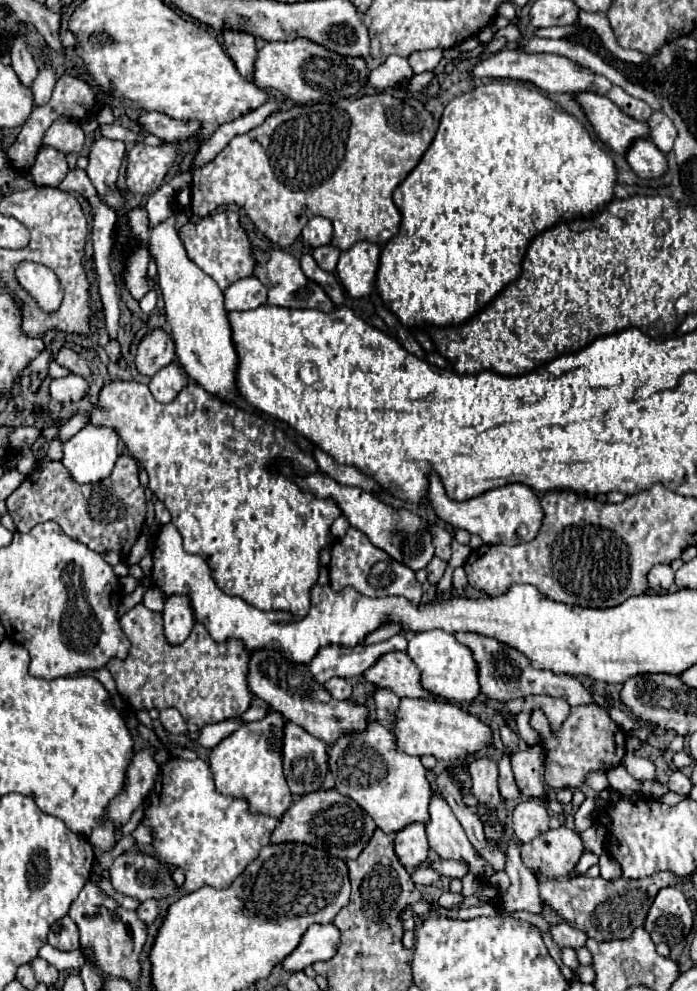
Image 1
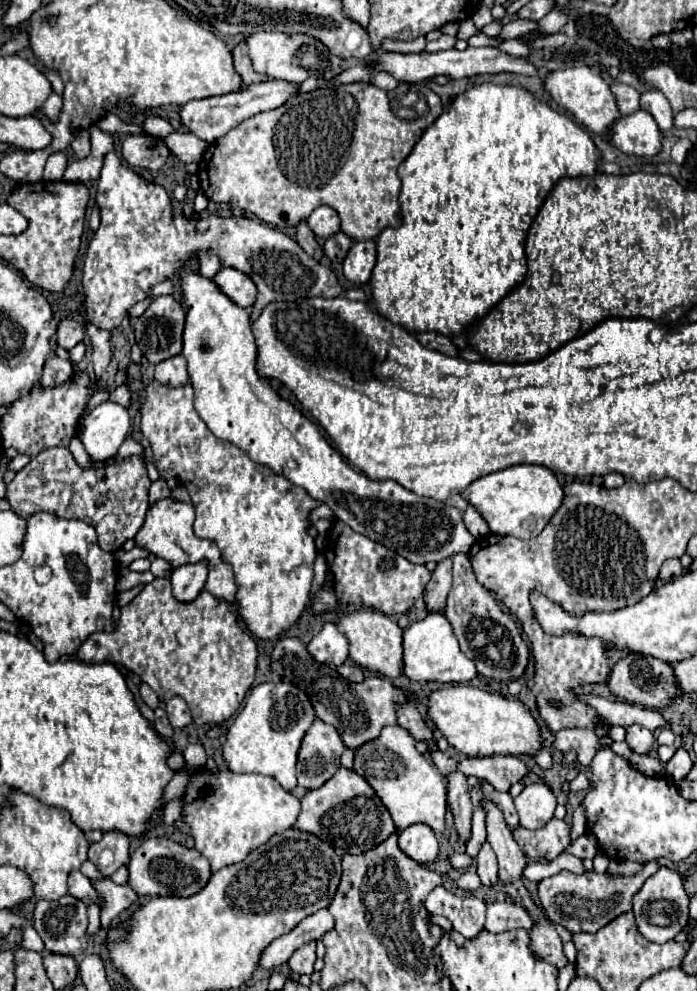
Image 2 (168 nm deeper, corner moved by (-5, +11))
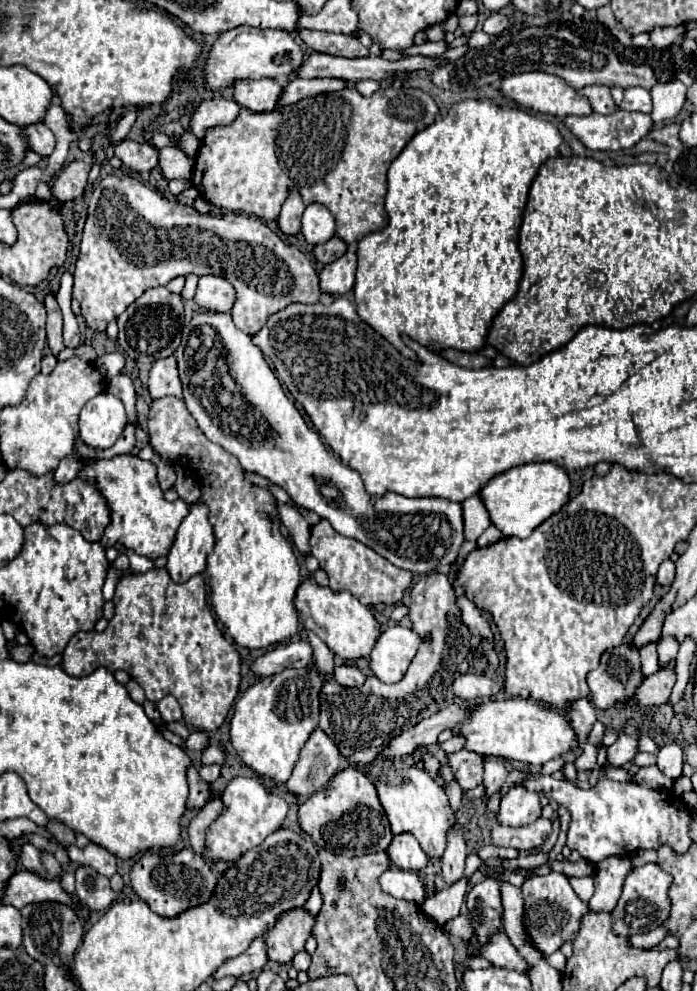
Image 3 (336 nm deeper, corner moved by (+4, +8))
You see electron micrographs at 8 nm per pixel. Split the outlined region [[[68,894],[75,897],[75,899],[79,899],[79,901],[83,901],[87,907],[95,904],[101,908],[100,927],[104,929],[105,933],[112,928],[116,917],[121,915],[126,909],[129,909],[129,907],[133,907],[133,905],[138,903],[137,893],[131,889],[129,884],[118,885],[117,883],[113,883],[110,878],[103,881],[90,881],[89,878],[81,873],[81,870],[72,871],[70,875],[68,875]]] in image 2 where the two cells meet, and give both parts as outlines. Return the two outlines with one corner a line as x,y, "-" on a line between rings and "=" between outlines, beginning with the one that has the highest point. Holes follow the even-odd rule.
81,870
72,871
68,875
68,894
79,901
83,901
85,906
89,907
91,904
98,905
102,908
103,896
96,891
93,882
85,877
=
110,878
92,882
96,891
99,891
103,896
103,904
100,910
100,927
106,933
112,928
116,917
138,903
138,896
129,884
118,885
113,883

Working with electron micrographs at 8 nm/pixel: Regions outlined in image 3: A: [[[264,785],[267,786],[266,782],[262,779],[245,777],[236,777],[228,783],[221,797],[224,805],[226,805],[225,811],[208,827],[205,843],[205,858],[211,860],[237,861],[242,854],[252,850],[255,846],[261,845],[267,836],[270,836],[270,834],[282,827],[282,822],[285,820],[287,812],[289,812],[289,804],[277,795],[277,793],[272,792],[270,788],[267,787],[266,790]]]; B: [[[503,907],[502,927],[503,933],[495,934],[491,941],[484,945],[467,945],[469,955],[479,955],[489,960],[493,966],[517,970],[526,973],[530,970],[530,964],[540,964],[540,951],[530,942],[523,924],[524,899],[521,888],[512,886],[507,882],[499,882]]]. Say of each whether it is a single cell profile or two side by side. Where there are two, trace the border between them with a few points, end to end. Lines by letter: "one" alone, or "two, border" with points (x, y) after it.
A: one
B: two, border (503, 933), (515, 948), (529, 964)

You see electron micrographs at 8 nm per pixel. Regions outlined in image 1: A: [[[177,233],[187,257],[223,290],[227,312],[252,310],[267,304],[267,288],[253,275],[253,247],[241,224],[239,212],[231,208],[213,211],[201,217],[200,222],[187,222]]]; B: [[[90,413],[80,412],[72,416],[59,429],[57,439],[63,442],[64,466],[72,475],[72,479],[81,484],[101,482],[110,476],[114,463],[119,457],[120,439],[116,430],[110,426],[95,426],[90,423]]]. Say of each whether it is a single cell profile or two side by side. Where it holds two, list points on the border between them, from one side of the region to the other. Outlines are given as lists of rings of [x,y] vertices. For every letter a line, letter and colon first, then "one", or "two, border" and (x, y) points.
A: two, border (252, 275), (233, 281), (223, 290)
B: two, border (89, 423), (76, 433), (63, 443)

